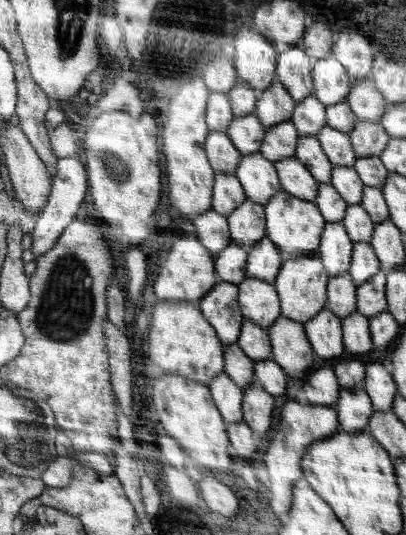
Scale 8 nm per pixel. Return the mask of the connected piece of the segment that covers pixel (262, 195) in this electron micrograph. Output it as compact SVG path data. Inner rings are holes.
M260 152L242 155L235 175L247 199L252 202L265 205L270 198L281 191L274 163L270 163L260 155Z

